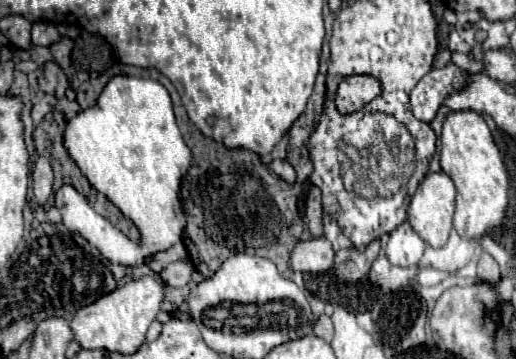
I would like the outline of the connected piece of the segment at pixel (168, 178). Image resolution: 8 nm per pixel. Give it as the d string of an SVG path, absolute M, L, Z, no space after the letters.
M125 75L113 77L101 91L97 103L81 113L77 113L67 123L65 147L69 151L71 159L77 163L77 167L89 179L89 183L97 191L101 191L125 217L129 217L135 223L141 239L131 241L125 233L121 233L117 227L113 227L105 217L97 215L89 207L89 203L85 201L83 195L79 195L75 189L67 189L67 185L63 185L55 193L55 207L61 211L63 225L69 231L83 235L111 263L119 263L119 265L127 265L127 267L143 265L155 253L167 251L175 243L183 241L185 213L181 209L180 187L181 177L187 173L187 169L191 165L191 151L183 143L179 127L175 123L169 93L161 83L151 81L151 79L141 79L141 77L125 77Z

